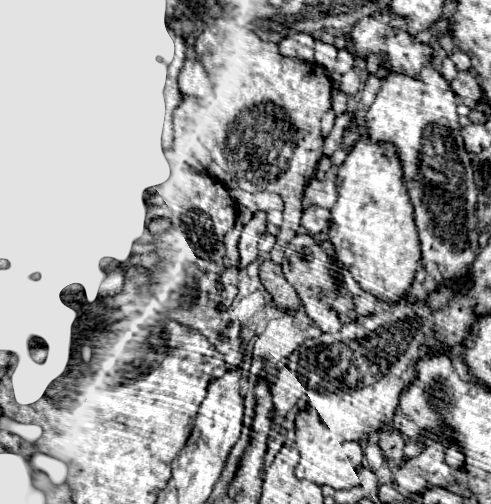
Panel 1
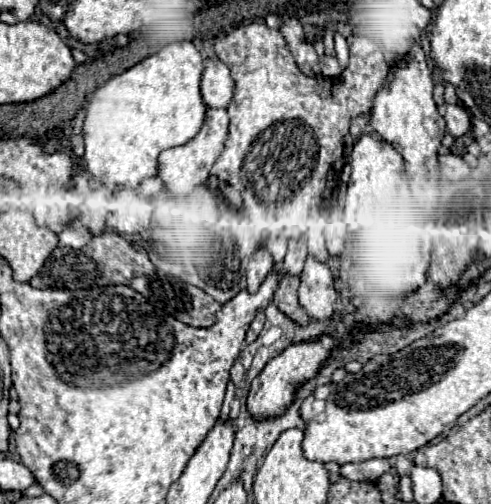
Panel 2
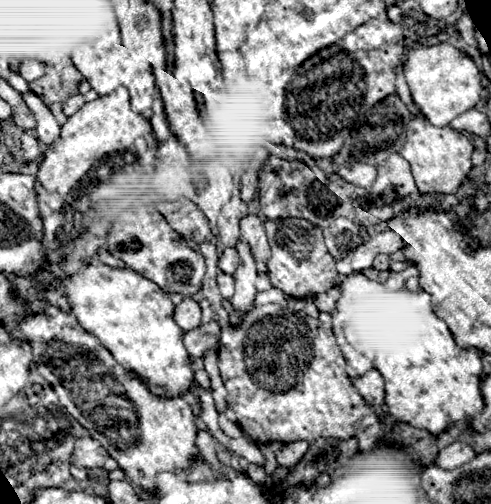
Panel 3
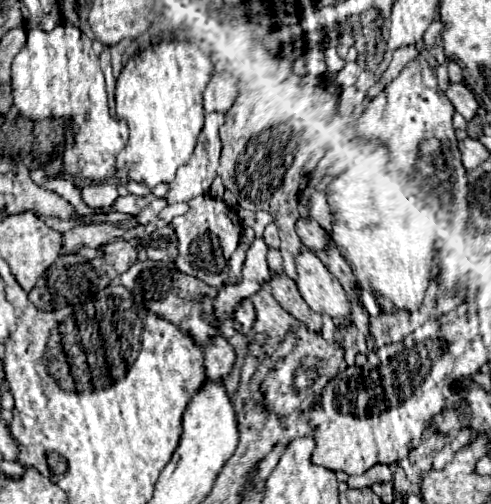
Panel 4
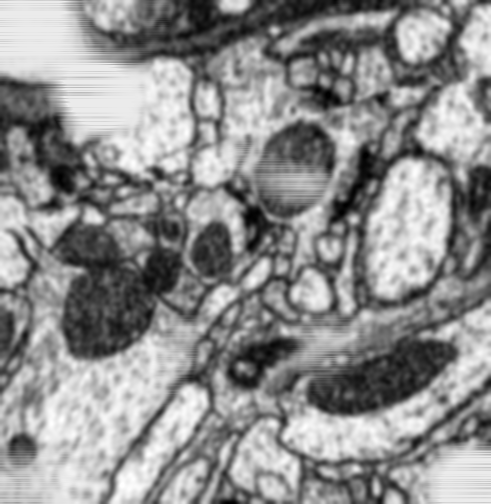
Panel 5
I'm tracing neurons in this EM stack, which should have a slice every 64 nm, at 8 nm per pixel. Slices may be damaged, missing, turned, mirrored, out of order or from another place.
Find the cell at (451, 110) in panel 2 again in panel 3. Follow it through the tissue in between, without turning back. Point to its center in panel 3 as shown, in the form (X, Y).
(124, 500)

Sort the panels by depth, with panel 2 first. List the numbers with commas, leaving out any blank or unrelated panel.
2, 5, 4, 1, 3

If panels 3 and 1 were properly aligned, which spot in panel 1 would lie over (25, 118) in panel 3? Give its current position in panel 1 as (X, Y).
(366, 475)

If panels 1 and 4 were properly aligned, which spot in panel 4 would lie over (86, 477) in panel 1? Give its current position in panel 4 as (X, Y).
(87, 490)

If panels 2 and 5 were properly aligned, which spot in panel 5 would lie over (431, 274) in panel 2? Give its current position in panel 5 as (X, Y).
(437, 274)

